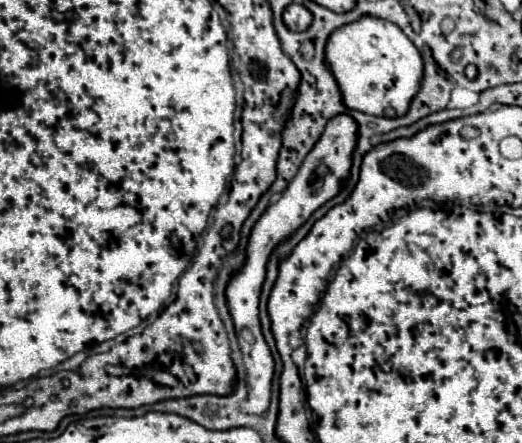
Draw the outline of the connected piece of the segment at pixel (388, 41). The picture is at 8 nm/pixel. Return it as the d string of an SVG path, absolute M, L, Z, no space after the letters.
M362 16L356 22L334 30L326 42L324 54L330 72L342 90L346 108L372 116L382 116L384 108L394 108L398 116L408 112L410 100L418 92L424 66L420 52L396 24L374 16Z

